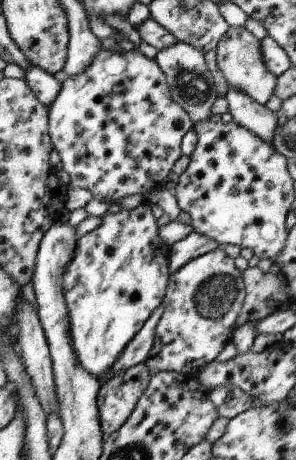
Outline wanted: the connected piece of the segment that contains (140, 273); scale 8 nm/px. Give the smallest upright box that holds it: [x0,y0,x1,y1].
[63,202,169,378]

